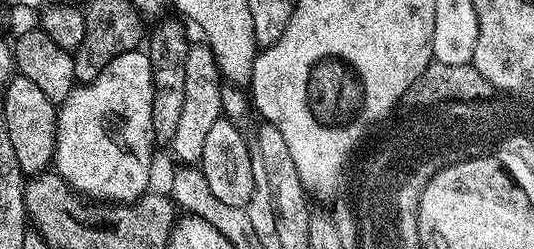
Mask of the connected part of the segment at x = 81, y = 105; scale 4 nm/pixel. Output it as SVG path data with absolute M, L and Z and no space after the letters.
M146 50L121 53L92 82L76 86L58 108L59 128L55 143L54 170L70 187L96 200L131 202L151 183L151 154L157 151L153 137L153 73Z

